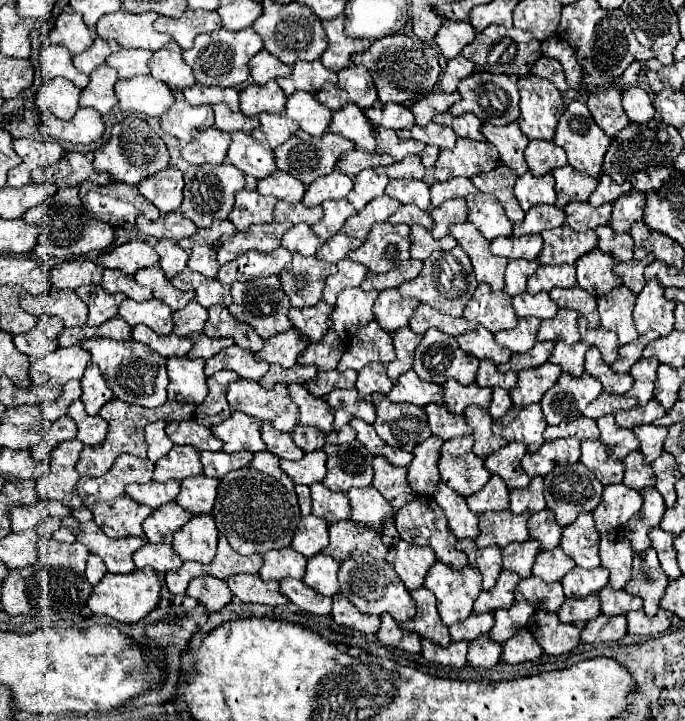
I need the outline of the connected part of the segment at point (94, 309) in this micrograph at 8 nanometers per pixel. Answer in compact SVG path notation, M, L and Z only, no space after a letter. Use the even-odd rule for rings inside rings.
M95 284L83 286L83 288L75 290L75 292L89 306L89 314L87 314L87 324L89 326L97 326L97 324L103 324L105 320L115 318L121 302L125 300L125 296L121 292L109 294L101 286L95 286Z

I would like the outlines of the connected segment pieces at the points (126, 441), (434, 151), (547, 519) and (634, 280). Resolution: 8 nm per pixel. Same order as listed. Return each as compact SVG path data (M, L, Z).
M113 398L99 410L99 416L109 422L106 438L97 446L84 446L83 450L81 450L81 456L79 456L79 460L75 464L75 470L81 476L101 476L111 468L115 458L119 454L123 454L123 452L129 452L129 454L139 456L139 458L145 458L147 456L147 444L145 444L143 430L145 430L145 426L149 422L157 422L157 420L165 420L165 422L191 420L193 412L195 412L195 404L181 404L181 402L169 402L167 400L161 408L143 408L143 406L133 406L133 404L127 406L123 400Z
M425 146L423 154L421 154L423 166L425 166L425 168L431 168L431 166L435 166L435 162L437 162L437 156L439 156L439 148L437 148L437 146Z
M545 508L541 512L531 514L531 518L529 518L529 534L531 534L531 538L541 542L543 550L553 550L561 542L563 528L557 526L555 516L553 516L553 522L551 522L551 512Z
M647 256L645 260L627 260L627 262L619 262L619 264L615 266L613 272L621 278L621 282L623 282L625 286L629 286L635 294L639 294L641 288L645 286L643 270L645 270L645 266L647 266L649 262L653 262L651 256Z

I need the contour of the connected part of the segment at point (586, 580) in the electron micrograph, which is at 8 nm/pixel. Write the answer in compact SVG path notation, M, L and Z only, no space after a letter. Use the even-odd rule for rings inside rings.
M575 566L573 572L565 574L565 580L561 580L561 584L567 598L583 598L591 592L599 592L603 586L609 584L609 570L601 566L593 570Z

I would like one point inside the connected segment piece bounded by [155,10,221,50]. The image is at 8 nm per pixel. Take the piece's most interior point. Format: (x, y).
(183, 30)

